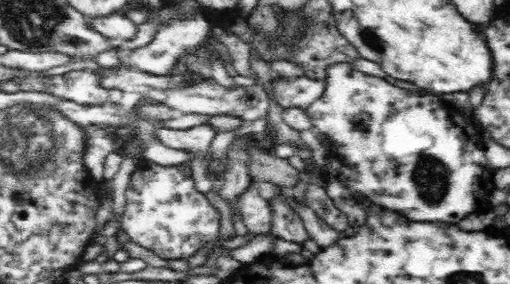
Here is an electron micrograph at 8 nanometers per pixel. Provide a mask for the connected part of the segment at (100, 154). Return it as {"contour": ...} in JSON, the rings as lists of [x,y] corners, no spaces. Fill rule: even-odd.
{"contour":[[[88,126],[84,129],[87,133],[86,147],[83,151],[83,165],[90,171],[94,179],[103,180],[104,161],[109,153],[113,152],[113,142],[105,136],[105,128],[103,126]]]}

